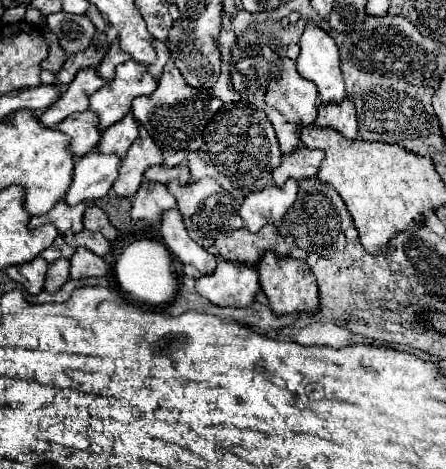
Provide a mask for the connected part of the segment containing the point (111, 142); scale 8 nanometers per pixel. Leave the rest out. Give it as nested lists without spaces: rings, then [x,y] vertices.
[[[129,113],[119,123],[111,125],[107,133],[101,135],[101,141],[97,145],[97,151],[101,153],[119,153],[119,157],[125,157],[131,143],[137,139],[137,121]]]

